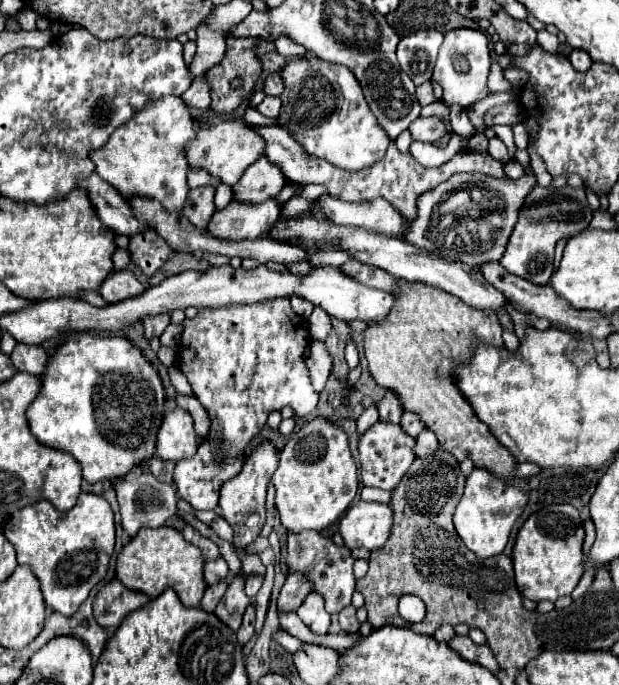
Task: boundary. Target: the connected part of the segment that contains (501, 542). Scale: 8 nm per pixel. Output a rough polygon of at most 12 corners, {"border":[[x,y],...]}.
{"border":[[474,468],[454,512],[480,558],[504,550],[528,496]]}

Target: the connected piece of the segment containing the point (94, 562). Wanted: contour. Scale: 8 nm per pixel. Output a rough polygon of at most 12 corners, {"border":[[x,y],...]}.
{"border":[[82,492],[40,500],[2,530],[46,606],[74,614],[106,578],[114,514]]}

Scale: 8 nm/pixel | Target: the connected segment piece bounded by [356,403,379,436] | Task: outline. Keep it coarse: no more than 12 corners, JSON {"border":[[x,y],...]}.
{"border":[[372,404],[357,419],[360,436],[379,419]]}

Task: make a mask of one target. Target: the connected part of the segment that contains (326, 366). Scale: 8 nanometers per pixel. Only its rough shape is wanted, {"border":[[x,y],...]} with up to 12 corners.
{"border":[[322,342],[306,352],[306,368],[316,392],[322,392],[332,360]]}

